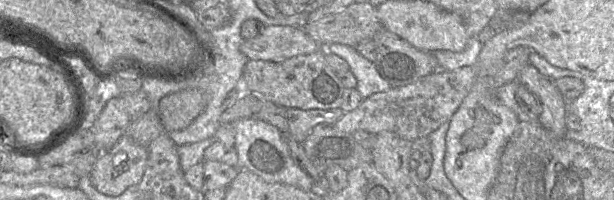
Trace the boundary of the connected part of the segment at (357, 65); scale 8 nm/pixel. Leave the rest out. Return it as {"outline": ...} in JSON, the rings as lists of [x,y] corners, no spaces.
{"outline":[[[335,43],[326,46],[325,49],[349,64],[350,70],[357,80],[356,88],[363,99],[391,88],[389,82],[380,75],[375,63],[364,58],[355,47]]]}

